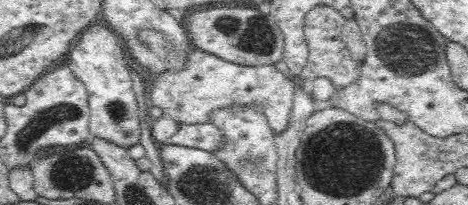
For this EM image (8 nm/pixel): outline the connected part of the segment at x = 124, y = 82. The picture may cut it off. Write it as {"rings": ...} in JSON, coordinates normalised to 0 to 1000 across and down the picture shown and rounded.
{"rings":[[[201,102],[188,112],[179,137],[158,176],[143,234],[141,302],[158,371],[167,376],[184,429],[188,532],[192,532],[192,576],[188,576],[190,654],[203,663],[207,683],[220,683],[222,698],[239,702],[244,717],[261,727],[280,722],[286,707],[301,702],[299,688],[299,585],[295,580],[297,527],[295,488],[284,429],[284,395],[278,376],[276,288],[261,259],[259,180],[226,107]]]}

